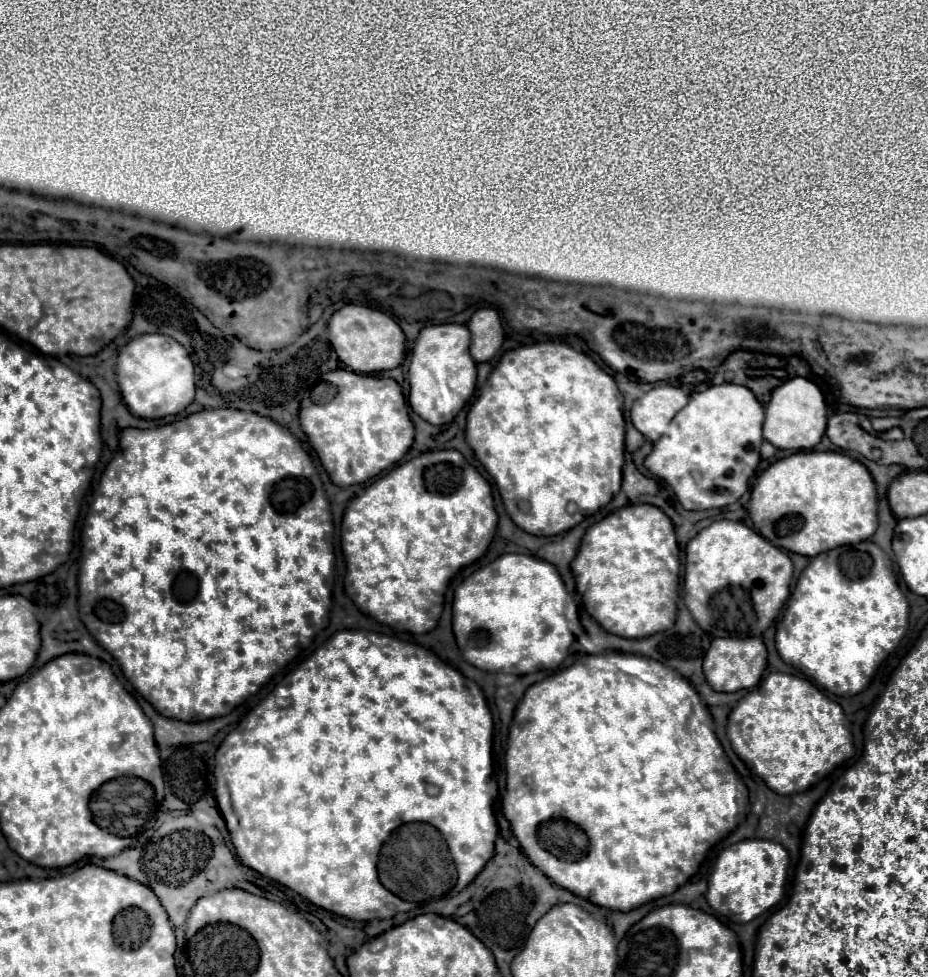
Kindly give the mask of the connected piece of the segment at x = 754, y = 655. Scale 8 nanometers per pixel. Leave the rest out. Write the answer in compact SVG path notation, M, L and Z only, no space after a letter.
M715 637L711 641L711 647L703 659L703 673L707 683L715 691L725 691L733 693L739 689L749 689L755 687L765 671L767 665L767 649L763 639L759 637L747 637L747 639L733 639L733 637Z

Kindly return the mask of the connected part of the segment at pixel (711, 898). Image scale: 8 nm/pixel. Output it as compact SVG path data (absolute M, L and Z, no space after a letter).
M765 839L739 841L719 855L715 871L709 877L707 903L713 907L713 911L717 911L733 923L749 923L757 915L781 901L787 865L789 853L783 849L783 845Z

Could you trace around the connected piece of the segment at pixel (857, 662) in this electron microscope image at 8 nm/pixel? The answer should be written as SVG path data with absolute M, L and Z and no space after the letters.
M861 541L810 559L777 624L775 645L785 663L800 670L821 689L839 697L851 697L867 687L881 663L910 635L906 634L909 614L909 602L897 585L887 555L873 541Z

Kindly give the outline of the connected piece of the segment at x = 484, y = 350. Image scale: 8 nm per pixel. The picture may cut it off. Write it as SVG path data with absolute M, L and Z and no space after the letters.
M477 309L471 315L471 355L477 363L495 357L503 345L503 325L495 309Z

